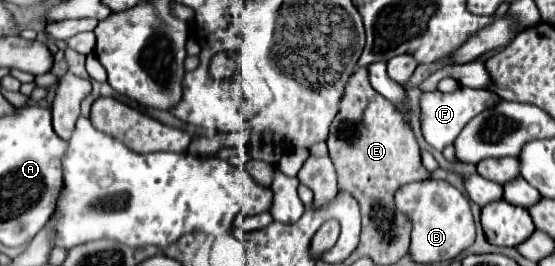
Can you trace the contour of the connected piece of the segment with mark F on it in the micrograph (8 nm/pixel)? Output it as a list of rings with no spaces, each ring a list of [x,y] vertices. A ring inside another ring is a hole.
[[[458,87],[454,93],[440,93],[440,91],[422,93],[420,95],[420,129],[422,129],[426,143],[432,145],[434,149],[442,151],[446,145],[454,143],[454,139],[458,137],[462,127],[472,117],[476,117],[484,109],[490,109],[498,101],[500,101],[500,97],[490,93],[488,89],[470,89],[470,87]]]

